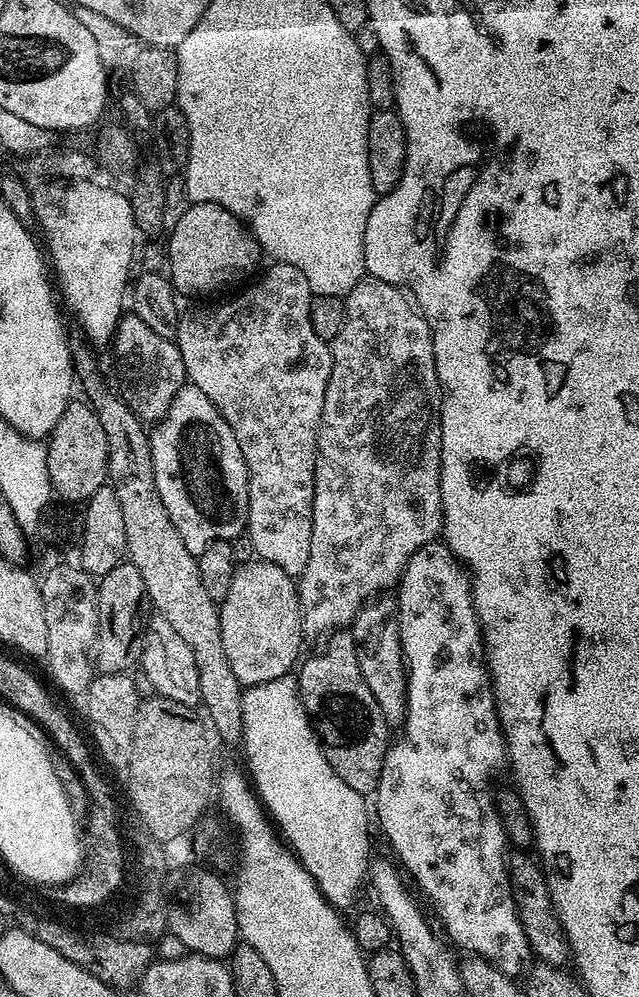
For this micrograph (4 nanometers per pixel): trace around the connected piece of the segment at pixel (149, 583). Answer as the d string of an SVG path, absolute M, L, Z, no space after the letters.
M76 334L69 339L68 349L72 351L74 376L78 388L84 391L83 399L98 416L102 429L106 432L108 452L107 483L116 491L118 506L122 506L122 526L126 526L127 559L138 566L146 600L154 607L155 615L166 618L170 626L194 650L194 662L198 662L198 686L200 687L200 704L208 711L207 723L211 731L221 736L228 744L239 745L244 738L242 730L242 698L244 688L234 678L234 669L226 659L226 650L222 650L222 626L220 609L217 601L206 594L198 570L198 558L186 550L182 534L174 530L162 498L154 486L154 462L150 458L150 435L144 421L139 420L126 406L119 391L108 392L108 384L100 373L100 364L92 360L88 353L90 344L83 335Z

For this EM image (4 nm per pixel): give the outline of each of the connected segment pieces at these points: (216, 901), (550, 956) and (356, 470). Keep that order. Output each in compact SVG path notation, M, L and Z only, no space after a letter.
M197 871L182 881L174 892L174 903L167 909L167 931L173 932L182 938L185 949L197 956L208 956L212 960L224 960L231 957L232 952L240 940L238 918L236 917L236 898L233 889L225 883L223 875L215 876L215 871Z
M516 850L508 857L508 880L512 883L512 897L518 910L518 918L522 922L522 930L526 930L528 946L535 959L545 964L552 964L555 968L564 968L570 960L568 939L562 930L560 919L556 917L545 873L539 863L528 855L527 851Z
M365 275L343 297L346 318L342 330L330 342L332 349L332 369L330 382L326 386L326 398L322 402L322 418L316 435L316 481L312 499L312 533L310 534L310 558L306 558L306 570L298 577L300 593L300 617L304 623L305 637L327 637L351 625L352 619L360 613L360 608L369 600L395 589L400 575L406 570L410 558L422 546L433 543L441 535L444 527L442 510L442 490L440 489L440 459L442 458L442 426L440 425L440 383L438 370L434 366L434 342L430 326L420 312L415 300L396 284L382 282L378 278Z

